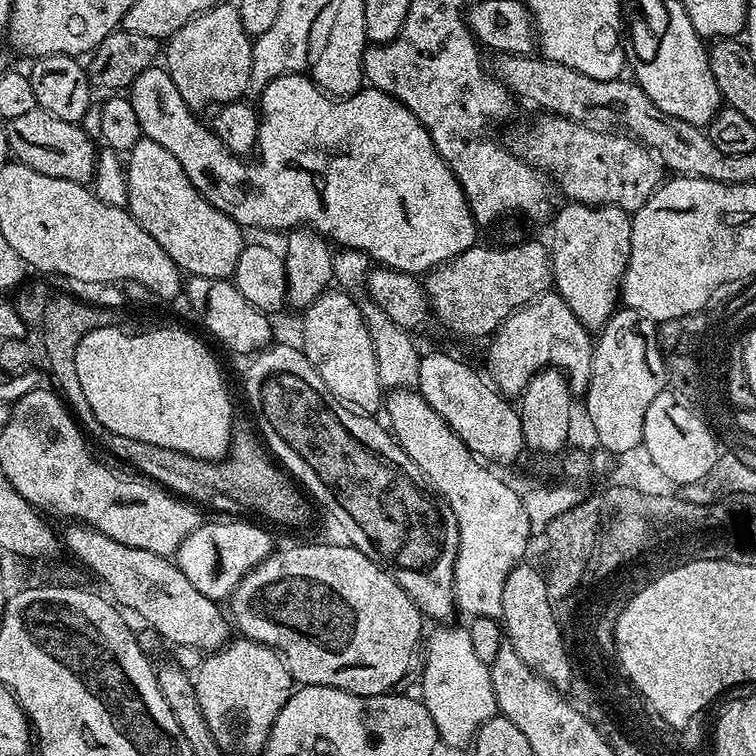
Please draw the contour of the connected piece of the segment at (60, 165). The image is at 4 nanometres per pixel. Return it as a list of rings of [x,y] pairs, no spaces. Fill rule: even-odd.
[[[37,107],[19,118],[7,121],[3,127],[6,130],[9,153],[19,163],[30,166],[30,170],[38,170],[38,174],[84,184],[91,181],[97,171],[97,141],[80,124],[62,122],[62,118],[54,118],[54,114]]]

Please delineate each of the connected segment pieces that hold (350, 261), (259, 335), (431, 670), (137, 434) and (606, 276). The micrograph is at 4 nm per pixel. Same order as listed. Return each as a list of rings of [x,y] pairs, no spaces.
[[[340,248],[332,255],[333,281],[341,291],[352,296],[357,295],[355,302],[375,348],[378,376],[383,389],[415,387],[417,385],[421,353],[416,350],[415,344],[409,337],[411,335],[405,329],[400,328],[397,323],[391,321],[386,312],[366,294],[360,294],[360,296],[357,294],[365,289],[369,271],[370,261],[362,251],[354,251],[352,248]]]
[[[188,276],[186,280],[186,300],[192,303],[194,311],[200,315],[204,328],[216,340],[221,340],[232,352],[248,352],[255,354],[271,345],[272,324],[267,315],[250,306],[246,298],[231,279],[211,280],[201,276]]]
[[[436,626],[432,633],[427,633],[426,648],[428,644],[428,657],[424,660],[424,673],[420,676],[420,692],[422,703],[434,718],[434,726],[439,739],[444,740],[452,748],[460,748],[471,745],[476,732],[491,716],[497,715],[498,709],[494,698],[494,686],[492,685],[492,669],[482,662],[474,652],[467,627],[444,628],[448,626]]]
[[[123,327],[90,330],[78,342],[77,353],[74,354],[74,365],[78,370],[82,394],[86,394],[86,402],[90,402],[90,410],[94,410],[98,422],[102,422],[102,426],[106,426],[114,434],[122,434],[126,438],[138,438],[138,442],[150,442],[150,446],[166,446],[166,450],[178,450],[199,460],[223,460],[230,451],[234,413],[232,413],[232,400],[228,397],[228,388],[224,385],[224,376],[220,373],[211,350],[198,337],[191,336],[180,328],[152,328],[149,332],[136,332],[133,336],[127,336],[124,331]]]
[[[565,203],[565,208],[556,216],[552,224],[550,253],[552,264],[552,284],[554,290],[574,310],[574,314],[589,330],[603,328],[605,322],[617,311],[620,299],[620,283],[632,253],[632,218],[620,208],[593,206],[591,204]]]

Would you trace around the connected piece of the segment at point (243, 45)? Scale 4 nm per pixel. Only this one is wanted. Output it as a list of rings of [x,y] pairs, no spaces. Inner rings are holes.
[[[217,2],[210,10],[201,12],[182,30],[178,30],[169,36],[166,41],[166,47],[162,52],[163,67],[170,74],[174,86],[178,86],[178,94],[187,102],[189,108],[201,110],[207,104],[219,106],[228,104],[232,100],[238,100],[249,91],[248,83],[250,82],[250,66],[252,65],[252,41],[246,29],[243,28],[243,18],[239,16],[239,10],[235,3],[224,4]]]

